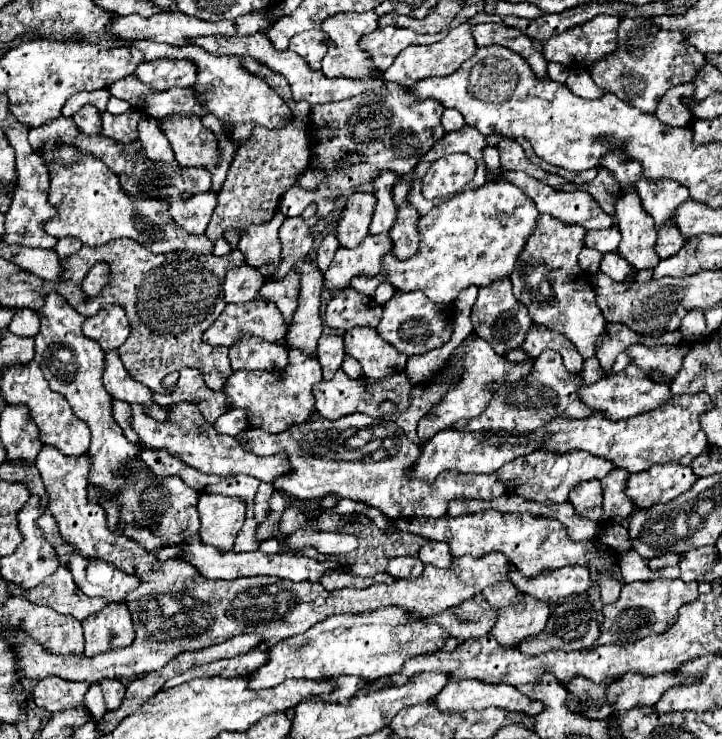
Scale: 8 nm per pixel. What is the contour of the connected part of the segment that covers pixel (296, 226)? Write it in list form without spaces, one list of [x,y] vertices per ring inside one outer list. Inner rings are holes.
[[[318,216],[312,218],[286,218],[280,228],[280,242],[282,242],[282,260],[294,264],[296,260],[304,258],[314,244],[312,228],[318,224]]]

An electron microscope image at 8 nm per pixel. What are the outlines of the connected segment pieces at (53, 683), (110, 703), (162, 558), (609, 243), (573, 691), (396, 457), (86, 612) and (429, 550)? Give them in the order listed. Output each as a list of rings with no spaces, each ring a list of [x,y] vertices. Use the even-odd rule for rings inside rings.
[[[42,678],[32,690],[34,704],[48,712],[66,710],[70,706],[82,706],[88,682],[66,682],[64,678]]]
[[[104,678],[104,680],[100,682],[100,686],[102,686],[104,702],[106,702],[106,712],[116,712],[118,706],[122,704],[126,686],[124,686],[120,680],[108,680],[108,678]]]
[[[166,546],[158,552],[158,562],[166,562],[166,558],[182,558],[182,550],[186,550],[186,546]]]
[[[610,226],[610,228],[604,228],[604,230],[590,230],[586,232],[586,238],[584,238],[584,244],[588,248],[596,248],[600,252],[614,252],[618,248],[618,242],[620,242],[620,230],[618,226]]]
[[[574,678],[568,692],[566,704],[572,712],[580,712],[588,718],[608,718],[612,714],[612,708],[606,702],[606,688],[596,688],[596,684],[586,678]]]
[[[348,414],[346,418],[340,418],[334,422],[318,416],[306,424],[290,426],[288,430],[284,430],[280,434],[270,434],[270,432],[264,432],[260,428],[250,428],[238,436],[246,436],[246,450],[252,448],[250,452],[254,452],[258,456],[274,456],[274,454],[284,452],[290,460],[290,474],[276,478],[272,482],[272,486],[276,490],[284,490],[286,494],[292,494],[296,498],[310,500],[310,502],[318,502],[326,496],[360,500],[368,506],[382,510],[386,516],[396,520],[396,518],[416,518],[416,516],[442,518],[448,510],[450,500],[460,500],[460,498],[462,500],[494,500],[494,498],[504,494],[504,486],[496,478],[496,474],[470,474],[470,476],[466,476],[466,474],[458,474],[452,470],[452,472],[440,474],[434,480],[434,484],[426,484],[422,480],[408,478],[406,470],[410,470],[412,462],[420,454],[418,444],[410,442],[396,422],[384,420],[384,418],[370,418],[366,414]],[[312,438],[322,438],[322,446]]]
[[[60,566],[50,578],[46,578],[46,582],[38,584],[36,588],[22,590],[20,586],[8,582],[6,586],[12,598],[26,598],[38,606],[48,606],[58,614],[70,614],[76,620],[84,620],[108,604],[106,598],[90,598],[82,594],[66,566]]]
[[[428,540],[422,546],[422,550],[418,552],[418,558],[424,564],[432,564],[432,566],[438,566],[438,568],[450,568],[452,560],[454,560],[446,542],[436,542],[436,540]]]

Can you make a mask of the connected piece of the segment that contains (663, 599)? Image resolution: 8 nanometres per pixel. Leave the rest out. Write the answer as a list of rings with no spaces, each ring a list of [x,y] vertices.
[[[648,580],[648,582],[630,582],[622,586],[620,598],[614,604],[604,606],[604,624],[600,626],[600,638],[594,646],[602,644],[630,644],[644,636],[666,632],[678,618],[682,604],[694,602],[700,596],[696,582],[682,580]]]

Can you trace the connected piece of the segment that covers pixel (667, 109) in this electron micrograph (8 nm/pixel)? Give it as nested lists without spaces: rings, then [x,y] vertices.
[[[674,88],[668,92],[668,98],[662,98],[656,110],[656,118],[668,126],[688,126],[692,122],[692,114],[690,110],[686,110],[686,106],[682,104],[682,100],[678,98],[682,96],[680,92],[674,92]]]

